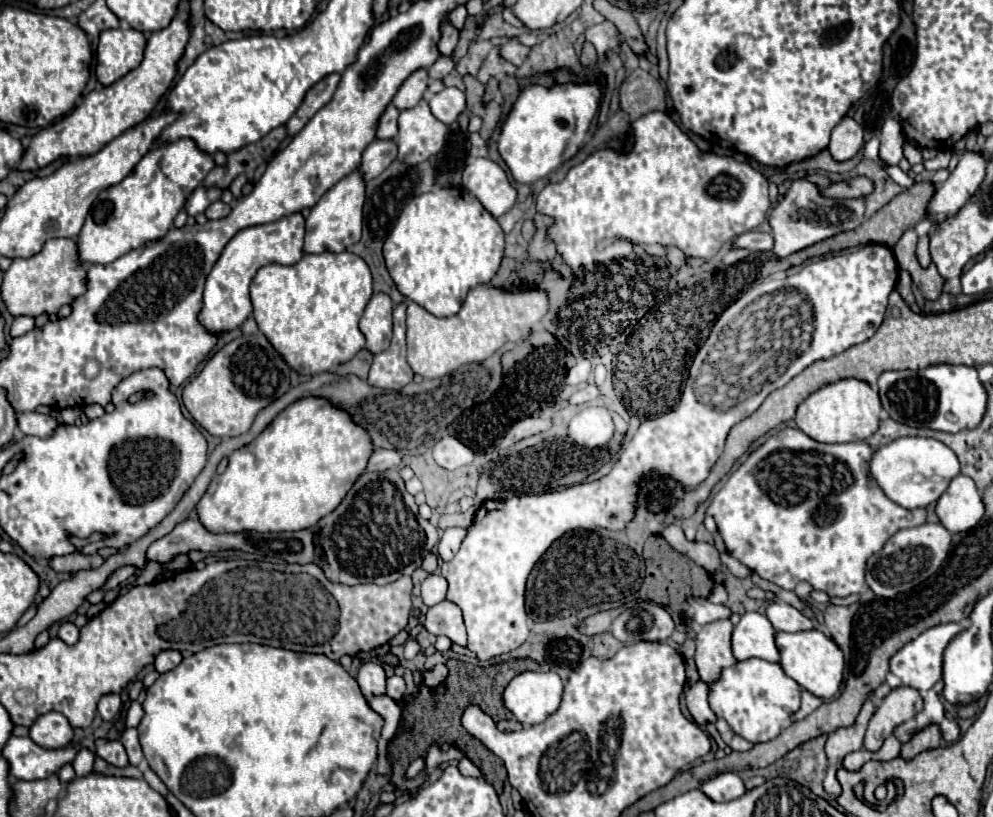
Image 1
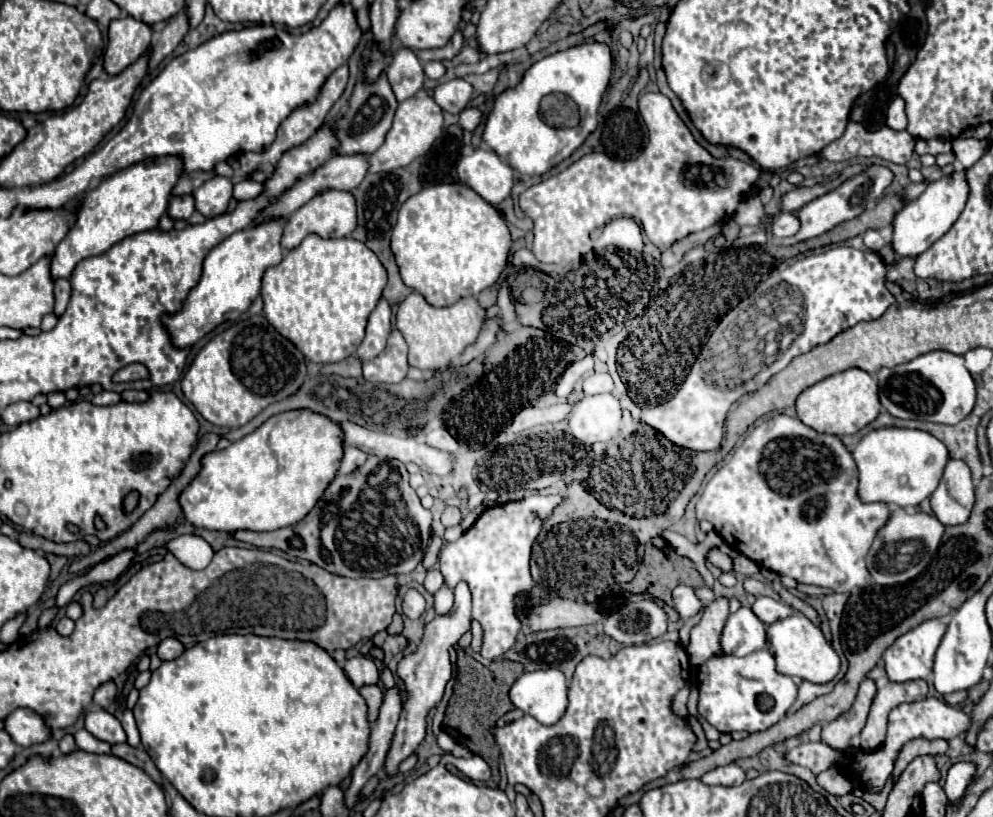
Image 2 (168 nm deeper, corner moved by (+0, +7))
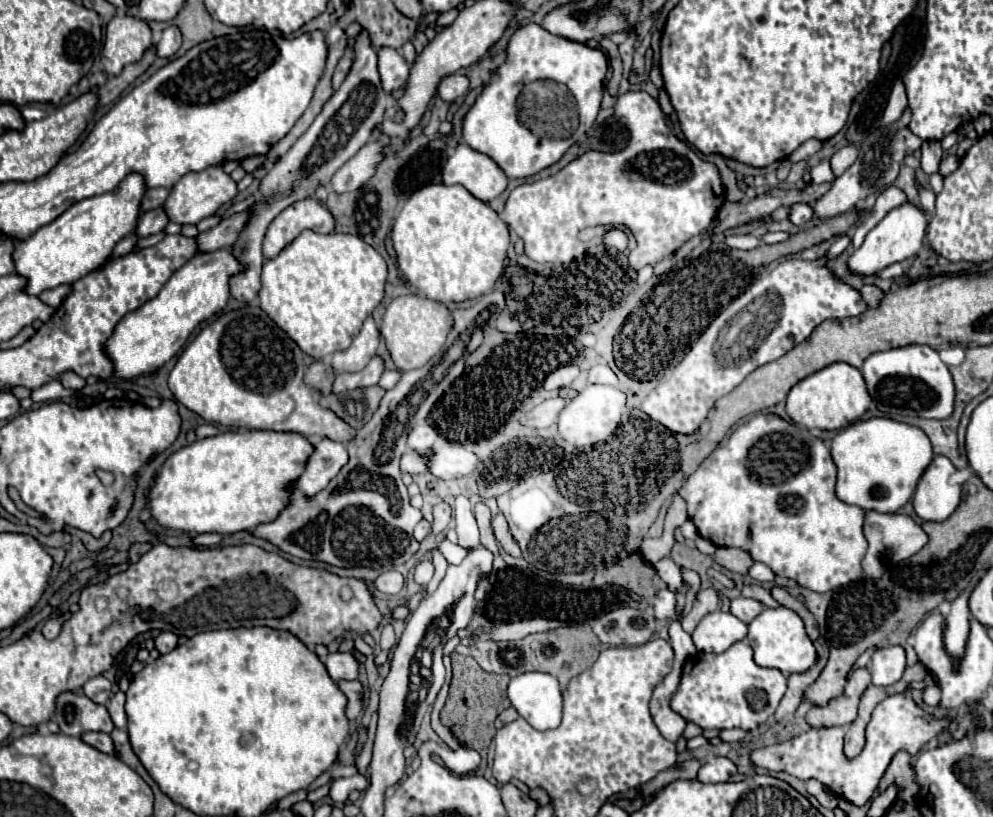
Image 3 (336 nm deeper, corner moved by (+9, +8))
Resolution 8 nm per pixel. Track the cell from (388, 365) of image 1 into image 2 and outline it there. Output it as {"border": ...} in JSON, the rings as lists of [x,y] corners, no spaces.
{"border":[[[393,329],[381,355],[363,363],[363,377],[371,383],[399,383],[405,379],[407,369],[407,343],[403,335]]]}

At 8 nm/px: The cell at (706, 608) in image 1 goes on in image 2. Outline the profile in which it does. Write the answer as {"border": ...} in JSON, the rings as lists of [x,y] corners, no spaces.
{"border":[[[679,585],[675,587],[673,591],[673,601],[675,601],[675,607],[679,611],[679,617],[685,621],[693,615],[697,615],[705,605],[703,601],[695,595],[695,589],[689,587],[689,585]]]}

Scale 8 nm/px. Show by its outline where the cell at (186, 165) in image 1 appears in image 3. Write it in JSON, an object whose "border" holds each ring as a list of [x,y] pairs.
{"border":[[[132,174],[132,178],[124,178],[112,194],[100,194],[100,198],[84,198],[84,202],[76,202],[76,206],[70,206],[60,218],[18,242],[12,260],[16,274],[26,280],[24,292],[38,296],[60,284],[72,284],[102,266],[114,246],[134,230],[140,216],[136,214],[136,206],[140,206],[144,192],[144,178]]]}

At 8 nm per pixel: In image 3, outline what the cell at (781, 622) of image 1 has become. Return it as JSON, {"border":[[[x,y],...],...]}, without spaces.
{"border":[[[740,596],[740,598],[734,598],[734,600],[730,600],[730,612],[736,616],[736,618],[740,618],[742,622],[752,622],[752,618],[756,618],[756,614],[760,614],[760,610],[762,610],[764,606],[760,606],[760,602],[756,602],[756,600],[752,600],[752,598],[744,598],[744,596]]]}

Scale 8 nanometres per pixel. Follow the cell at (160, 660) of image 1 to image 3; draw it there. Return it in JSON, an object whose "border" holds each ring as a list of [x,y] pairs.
{"border":[[[160,632],[160,634],[154,638],[154,642],[156,642],[156,650],[158,650],[160,654],[166,654],[166,652],[170,652],[170,650],[176,648],[178,636],[172,634],[172,632]]]}

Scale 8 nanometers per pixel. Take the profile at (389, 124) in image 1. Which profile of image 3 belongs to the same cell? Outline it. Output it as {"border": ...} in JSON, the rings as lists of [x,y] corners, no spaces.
{"border":[[[360,32],[354,50],[354,66],[342,86],[328,98],[320,114],[314,118],[310,128],[294,142],[294,146],[268,170],[260,180],[260,188],[254,204],[250,206],[250,218],[240,230],[236,242],[228,248],[234,258],[244,266],[242,272],[230,276],[230,296],[240,302],[250,302],[260,292],[260,270],[264,264],[262,258],[262,240],[268,224],[290,204],[312,198],[318,186],[326,186],[332,174],[346,164],[372,136],[372,126],[380,122],[384,106],[388,106],[388,94],[382,90],[378,68],[376,68],[376,50],[368,42],[368,34]]]}

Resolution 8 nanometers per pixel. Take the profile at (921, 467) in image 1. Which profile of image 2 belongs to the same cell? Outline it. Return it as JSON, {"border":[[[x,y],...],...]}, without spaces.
{"border":[[[885,427],[865,435],[853,449],[853,457],[859,467],[859,495],[863,503],[883,501],[899,507],[917,507],[937,489],[949,451],[945,443],[927,431]]]}

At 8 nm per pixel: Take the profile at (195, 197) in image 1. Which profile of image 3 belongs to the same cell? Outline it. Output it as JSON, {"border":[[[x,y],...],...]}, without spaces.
{"border":[[[156,208],[156,210],[150,210],[148,214],[142,214],[138,218],[138,224],[134,228],[134,234],[138,238],[146,238],[150,234],[158,234],[164,230],[164,226],[168,224],[168,218],[164,218],[164,210]]]}

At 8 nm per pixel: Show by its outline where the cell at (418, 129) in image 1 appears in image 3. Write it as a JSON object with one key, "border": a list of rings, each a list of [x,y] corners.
{"border":[[[384,138],[368,142],[366,146],[360,148],[360,152],[354,158],[350,158],[342,168],[338,168],[330,182],[332,192],[346,194],[352,190],[360,190],[360,186],[364,186],[372,178],[372,174],[376,172],[376,166],[384,160],[384,156],[380,154],[382,144],[384,144]]]}

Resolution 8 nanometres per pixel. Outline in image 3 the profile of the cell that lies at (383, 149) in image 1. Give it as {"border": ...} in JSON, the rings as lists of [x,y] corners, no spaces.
{"border":[[[248,210],[222,220],[218,226],[206,232],[200,232],[196,236],[198,252],[216,252],[228,248],[236,240],[236,234],[240,234],[240,226],[244,226],[246,220],[248,220]]]}

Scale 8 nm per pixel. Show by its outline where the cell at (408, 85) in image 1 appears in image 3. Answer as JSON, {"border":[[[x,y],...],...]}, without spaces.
{"border":[[[380,48],[378,50],[378,72],[380,72],[382,88],[386,92],[394,92],[404,84],[404,78],[408,78],[410,66],[404,60],[404,56],[398,54],[394,48]]]}

